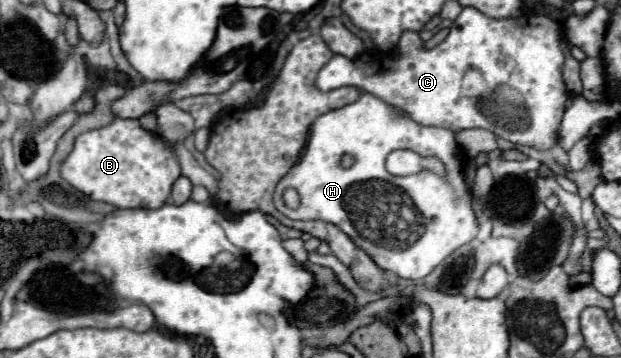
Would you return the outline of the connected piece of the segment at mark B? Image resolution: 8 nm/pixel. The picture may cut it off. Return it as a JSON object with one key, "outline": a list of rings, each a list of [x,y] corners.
{"outline":[[[114,118],[112,124],[84,132],[76,138],[74,150],[68,154],[68,158],[60,166],[60,174],[66,182],[70,182],[76,190],[84,192],[92,200],[108,202],[118,208],[160,208],[168,198],[172,184],[180,176],[180,164],[176,162],[176,154],[156,138],[156,134],[144,130],[138,120],[124,120]]]}

